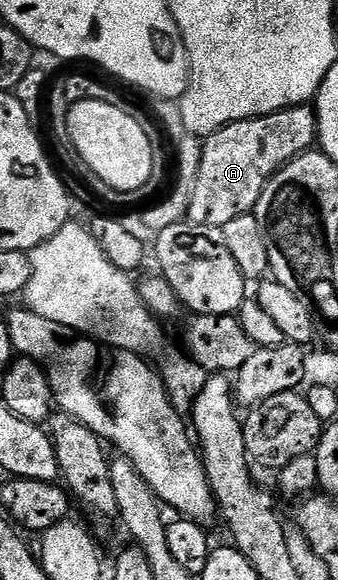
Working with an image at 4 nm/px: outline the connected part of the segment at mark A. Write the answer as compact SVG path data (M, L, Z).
M308 104L292 106L289 110L279 110L273 114L238 120L234 124L223 126L204 142L202 168L198 168L198 184L194 184L194 196L190 200L187 221L223 228L237 216L253 213L268 181L287 162L294 160L304 151L313 149L316 141L316 111Z

